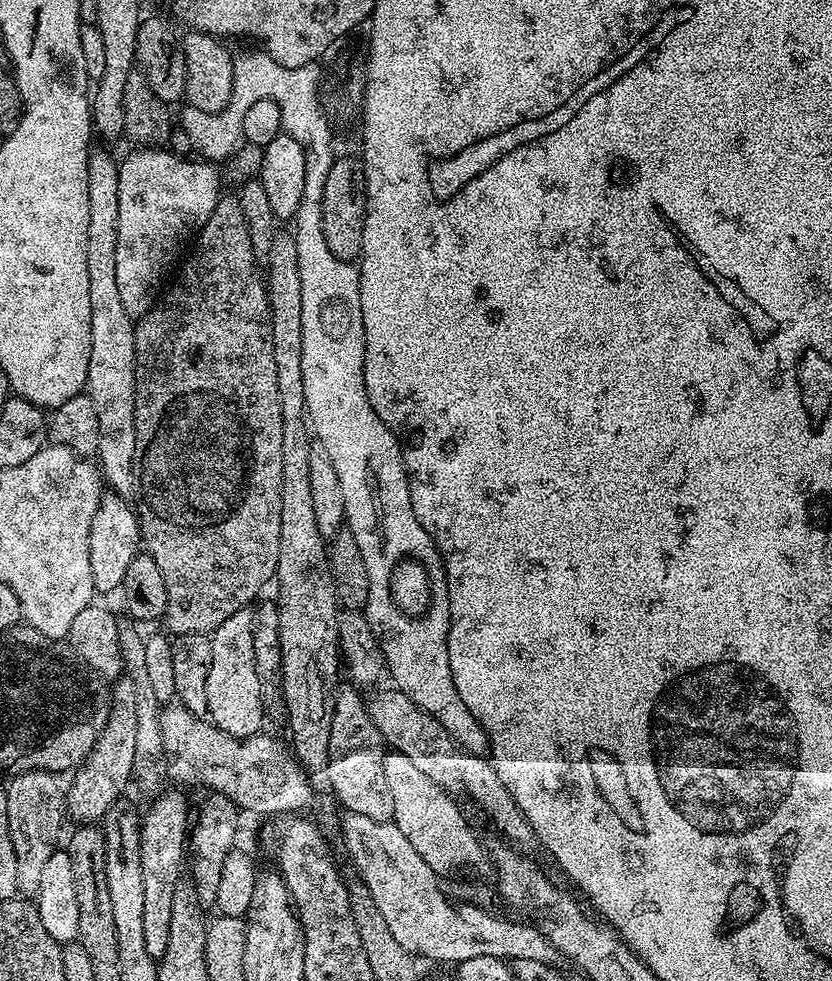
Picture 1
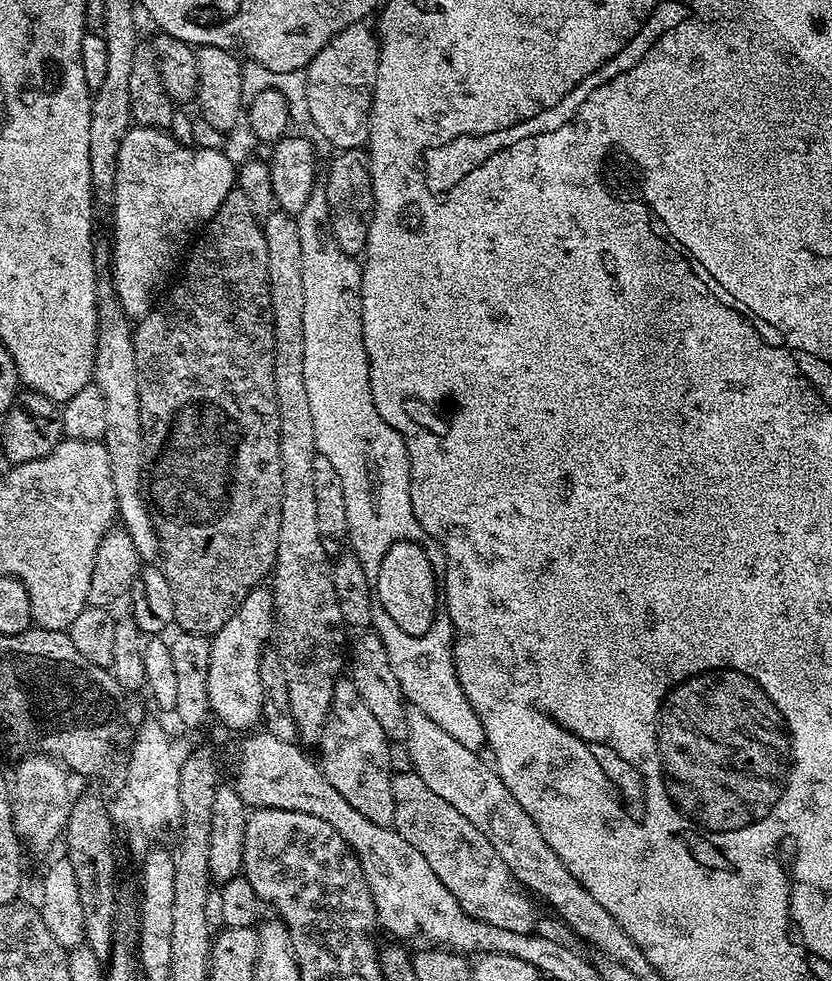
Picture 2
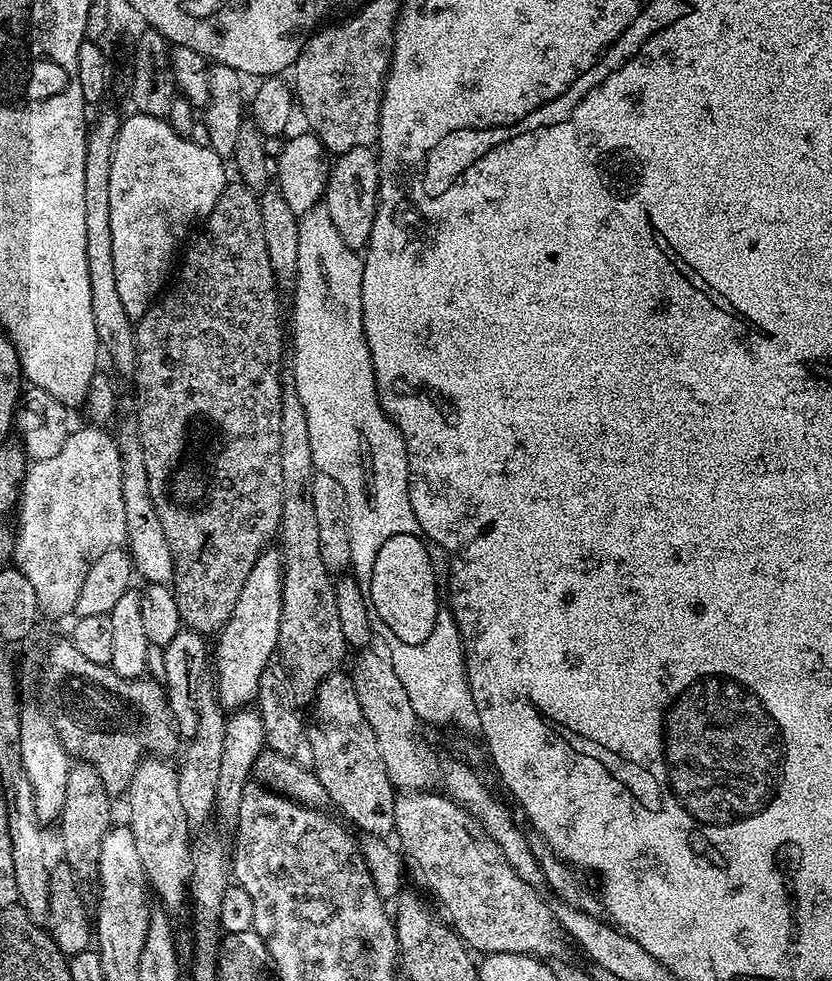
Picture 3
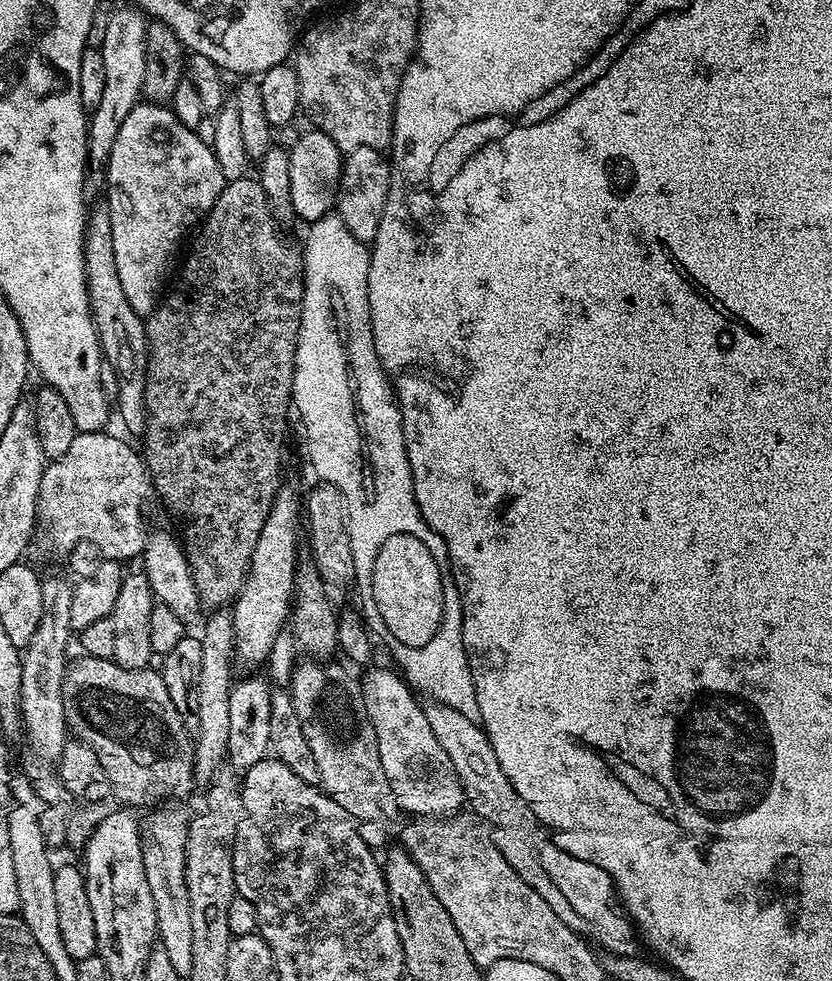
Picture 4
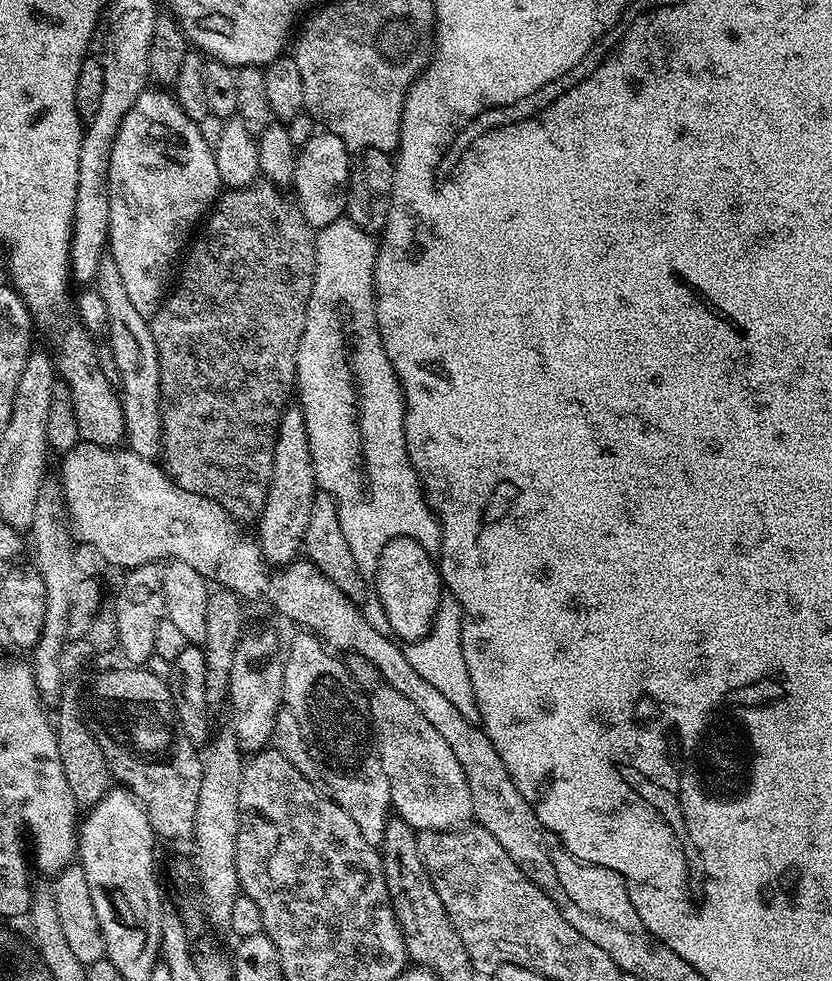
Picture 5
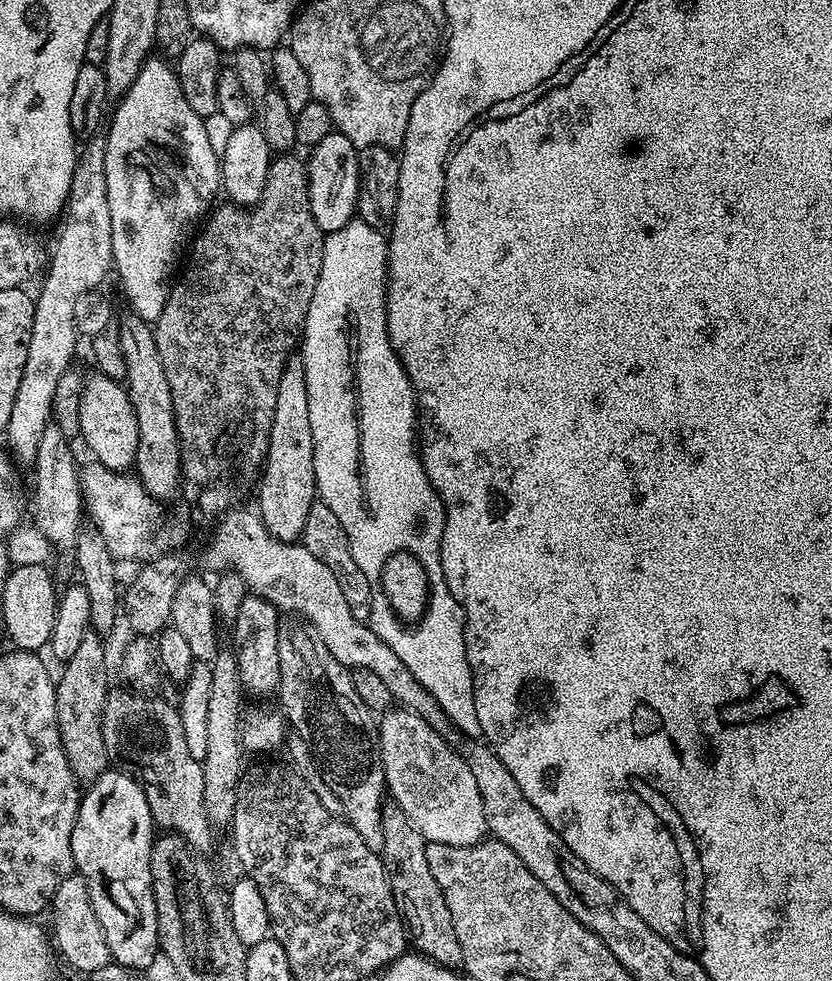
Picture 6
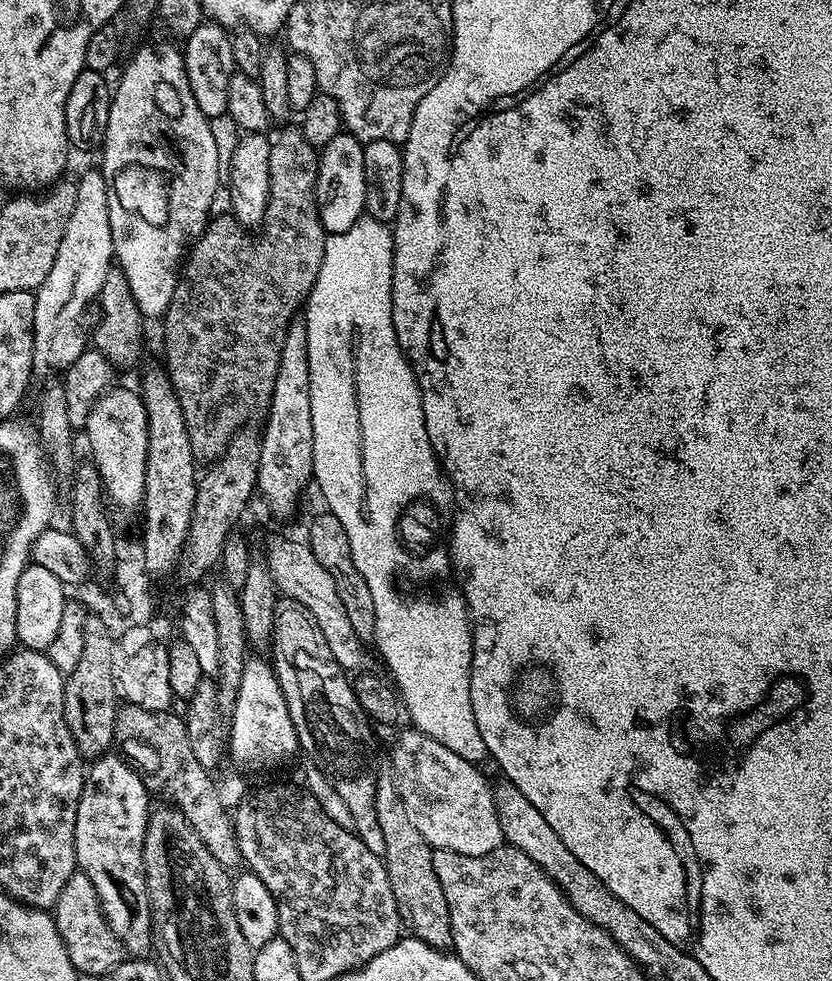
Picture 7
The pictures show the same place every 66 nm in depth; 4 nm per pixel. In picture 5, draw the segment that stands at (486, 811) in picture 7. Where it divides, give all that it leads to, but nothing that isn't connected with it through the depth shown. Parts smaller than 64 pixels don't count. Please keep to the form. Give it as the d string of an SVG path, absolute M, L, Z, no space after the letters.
M387 686L375 688L368 696L368 714L372 718L378 754L382 758L382 770L386 770L386 778L390 782L395 815L421 832L451 832L465 827L473 819L470 786L466 786L466 774L462 774L462 766L458 766L458 758L454 758L454 750L446 746L442 734L438 734L438 730L434 730L434 726L430 726L422 714L418 714L410 698Z

